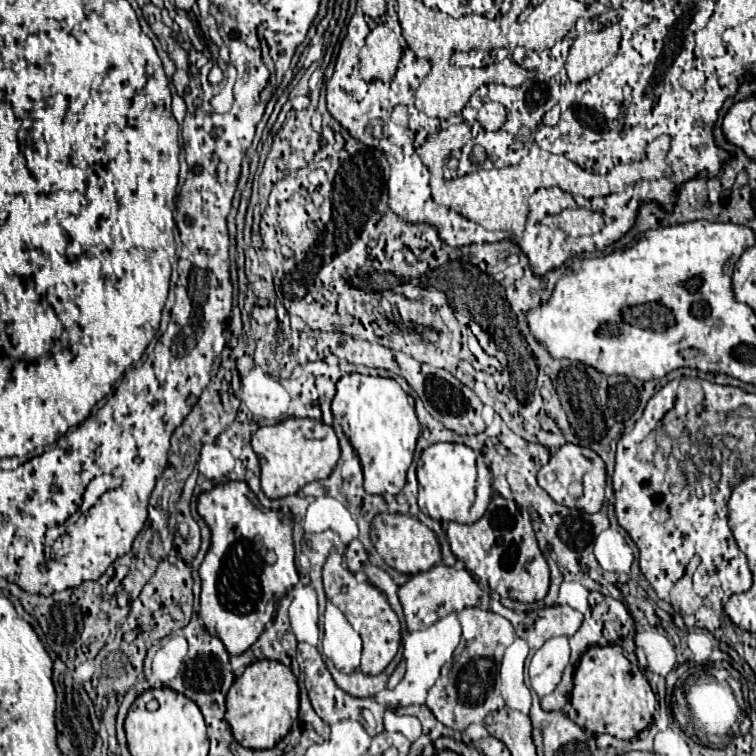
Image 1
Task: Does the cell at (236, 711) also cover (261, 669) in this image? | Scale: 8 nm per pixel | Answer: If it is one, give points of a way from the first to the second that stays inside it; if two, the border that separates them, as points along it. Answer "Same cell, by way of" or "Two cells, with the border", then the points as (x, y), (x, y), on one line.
Same cell, by way of (257, 704)

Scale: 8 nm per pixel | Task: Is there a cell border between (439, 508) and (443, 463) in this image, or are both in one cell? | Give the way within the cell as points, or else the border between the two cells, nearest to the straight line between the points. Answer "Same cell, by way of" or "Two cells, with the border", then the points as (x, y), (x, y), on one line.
Same cell, by way of (443, 484)

